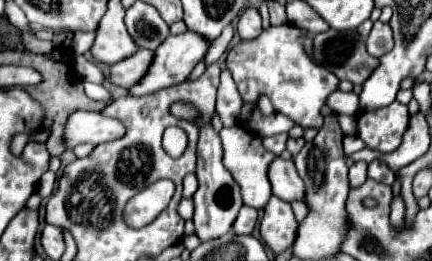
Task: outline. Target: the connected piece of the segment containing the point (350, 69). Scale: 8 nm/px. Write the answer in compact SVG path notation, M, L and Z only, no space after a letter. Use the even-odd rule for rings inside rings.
M329 29L313 37L315 59L331 69L339 79L347 79L353 85L363 85L363 81L379 65L379 59L369 55L365 49L365 39L359 33L347 31L347 49L345 49L345 31Z

